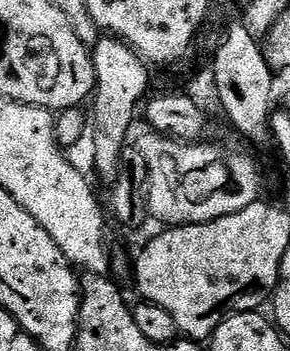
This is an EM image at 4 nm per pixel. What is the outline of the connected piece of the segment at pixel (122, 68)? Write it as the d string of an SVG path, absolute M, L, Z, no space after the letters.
M114 37L100 38L91 51L91 60L95 70L93 131L99 134L95 139L95 171L106 181L114 181L119 175L119 165L128 146L127 134L131 131L135 110L138 109L139 102L141 107L148 98L147 86L151 83L152 72L128 43Z

